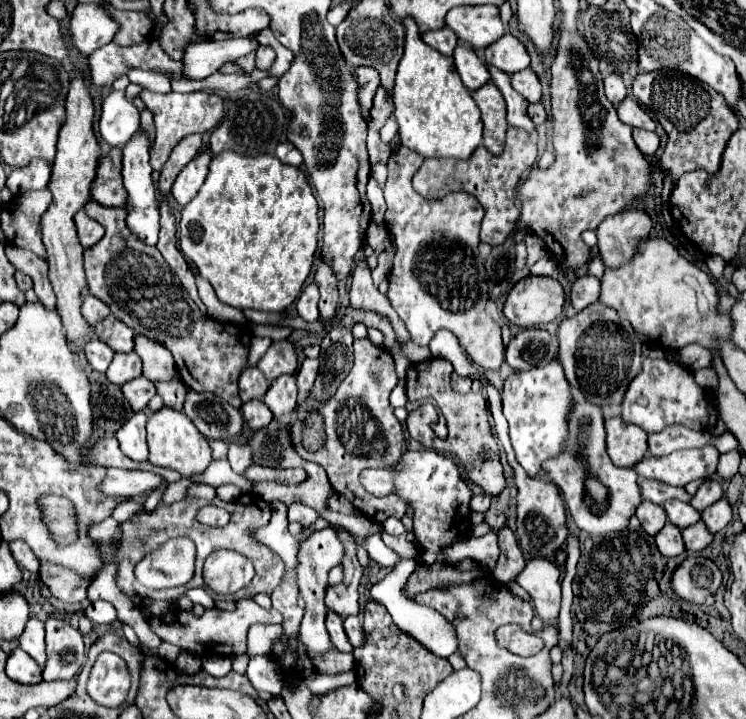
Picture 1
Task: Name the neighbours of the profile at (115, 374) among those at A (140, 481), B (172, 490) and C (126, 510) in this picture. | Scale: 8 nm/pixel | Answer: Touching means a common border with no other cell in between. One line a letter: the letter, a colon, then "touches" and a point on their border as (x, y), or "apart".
A: apart
B: apart
C: apart

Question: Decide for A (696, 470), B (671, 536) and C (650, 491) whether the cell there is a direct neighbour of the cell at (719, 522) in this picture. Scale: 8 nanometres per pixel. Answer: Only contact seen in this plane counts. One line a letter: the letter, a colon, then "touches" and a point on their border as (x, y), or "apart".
A: apart
B: apart
C: apart

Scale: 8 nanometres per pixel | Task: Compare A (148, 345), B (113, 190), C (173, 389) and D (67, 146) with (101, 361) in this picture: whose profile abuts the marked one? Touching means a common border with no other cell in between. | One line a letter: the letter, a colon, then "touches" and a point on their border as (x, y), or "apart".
A: apart
B: apart
C: apart
D: touches (87, 341)

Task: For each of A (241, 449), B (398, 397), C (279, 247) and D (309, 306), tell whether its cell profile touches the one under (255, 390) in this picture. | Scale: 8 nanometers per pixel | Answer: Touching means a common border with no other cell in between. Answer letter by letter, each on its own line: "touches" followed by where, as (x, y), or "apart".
A: apart
B: apart
C: apart
D: apart

